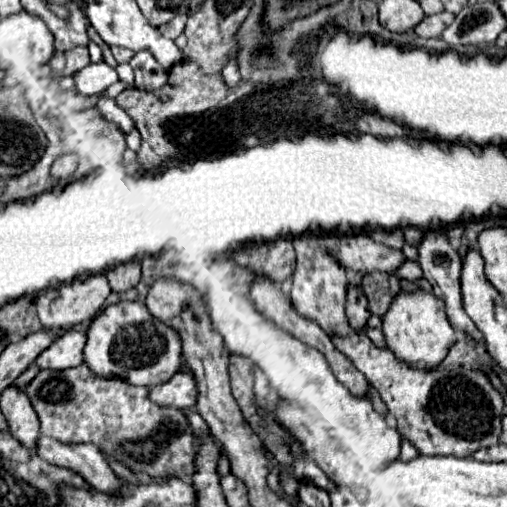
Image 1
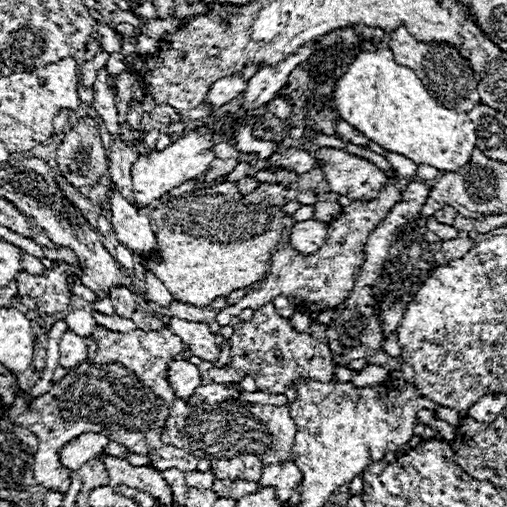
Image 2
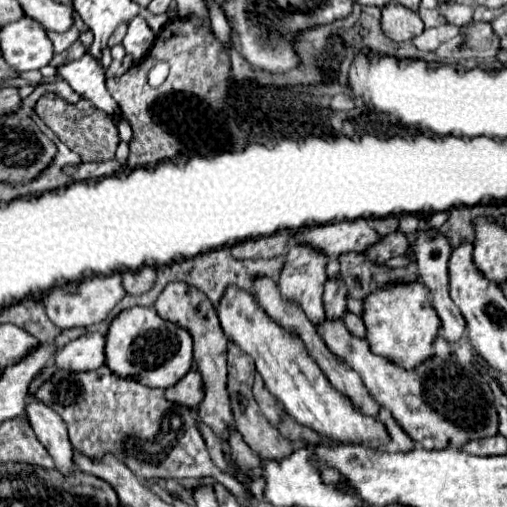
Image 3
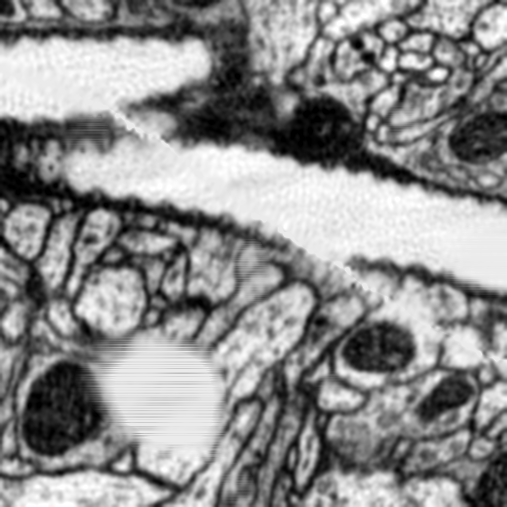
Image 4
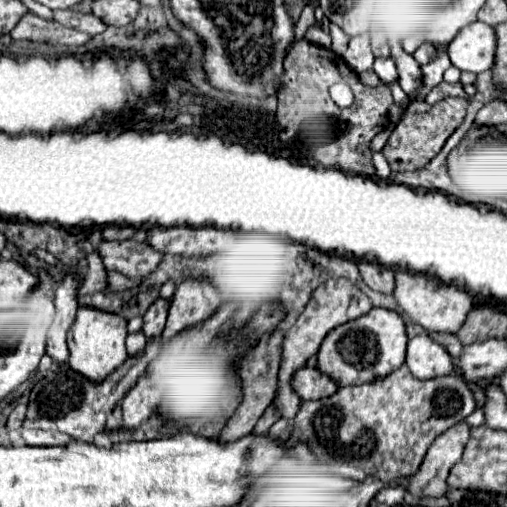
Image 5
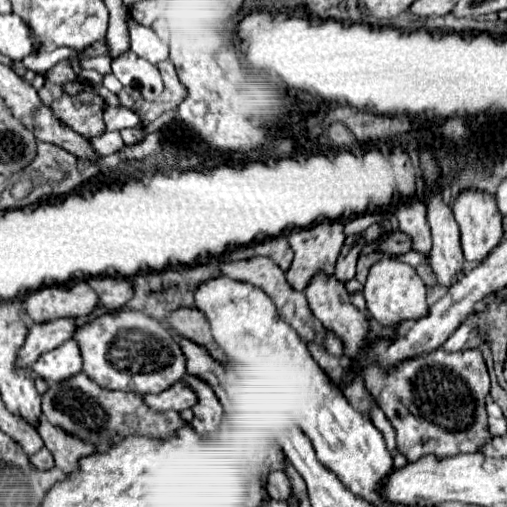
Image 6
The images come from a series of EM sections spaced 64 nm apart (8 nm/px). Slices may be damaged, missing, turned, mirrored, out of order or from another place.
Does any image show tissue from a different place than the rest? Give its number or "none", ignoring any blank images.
2

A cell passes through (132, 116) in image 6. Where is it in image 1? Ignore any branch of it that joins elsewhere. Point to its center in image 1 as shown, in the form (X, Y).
(112, 112)

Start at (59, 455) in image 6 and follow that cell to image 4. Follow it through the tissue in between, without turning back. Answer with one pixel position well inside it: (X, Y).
(426, 456)

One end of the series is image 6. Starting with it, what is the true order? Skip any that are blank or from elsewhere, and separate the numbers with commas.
6, 4, 1, 3, 5

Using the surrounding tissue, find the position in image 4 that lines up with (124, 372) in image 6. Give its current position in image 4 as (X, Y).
(396, 369)

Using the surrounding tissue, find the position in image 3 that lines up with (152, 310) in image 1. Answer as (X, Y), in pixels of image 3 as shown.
(167, 313)

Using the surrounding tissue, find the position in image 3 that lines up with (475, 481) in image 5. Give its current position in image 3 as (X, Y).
(23, 464)

